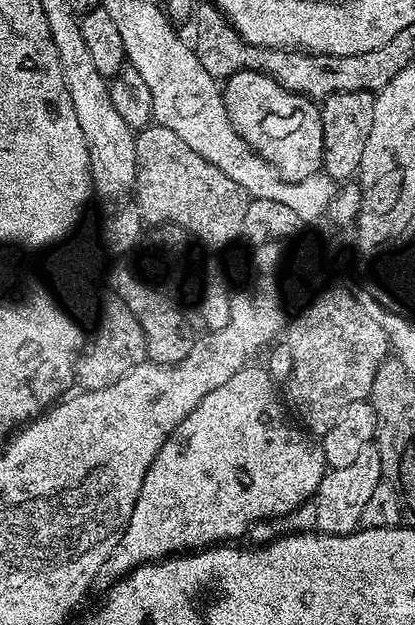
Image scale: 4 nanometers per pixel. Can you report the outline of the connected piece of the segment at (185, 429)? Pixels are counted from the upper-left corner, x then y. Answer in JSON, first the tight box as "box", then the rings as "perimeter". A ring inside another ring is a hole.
{"box":[102,367,328,582],"perimeter":[[[245,367],[233,374],[225,386],[217,386],[172,430],[141,482],[133,514],[105,562],[102,579],[114,582],[143,564],[220,542],[238,541],[238,536],[246,537],[251,524],[282,517],[314,497],[324,472],[328,471],[323,449],[306,431],[287,425],[275,388],[276,381],[262,367]]]}

